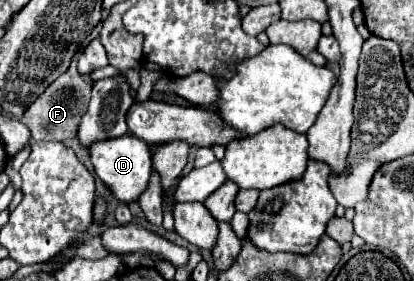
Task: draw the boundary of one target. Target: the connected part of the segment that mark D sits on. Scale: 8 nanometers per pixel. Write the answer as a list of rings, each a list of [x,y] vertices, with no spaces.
[[[124,134],[122,138],[92,142],[88,152],[90,152],[90,160],[92,160],[96,176],[106,186],[110,186],[110,190],[116,194],[118,200],[122,200],[122,202],[138,200],[138,196],[146,188],[150,172],[152,172],[152,154],[150,154],[150,148],[148,148],[146,142],[142,142],[136,136]]]

